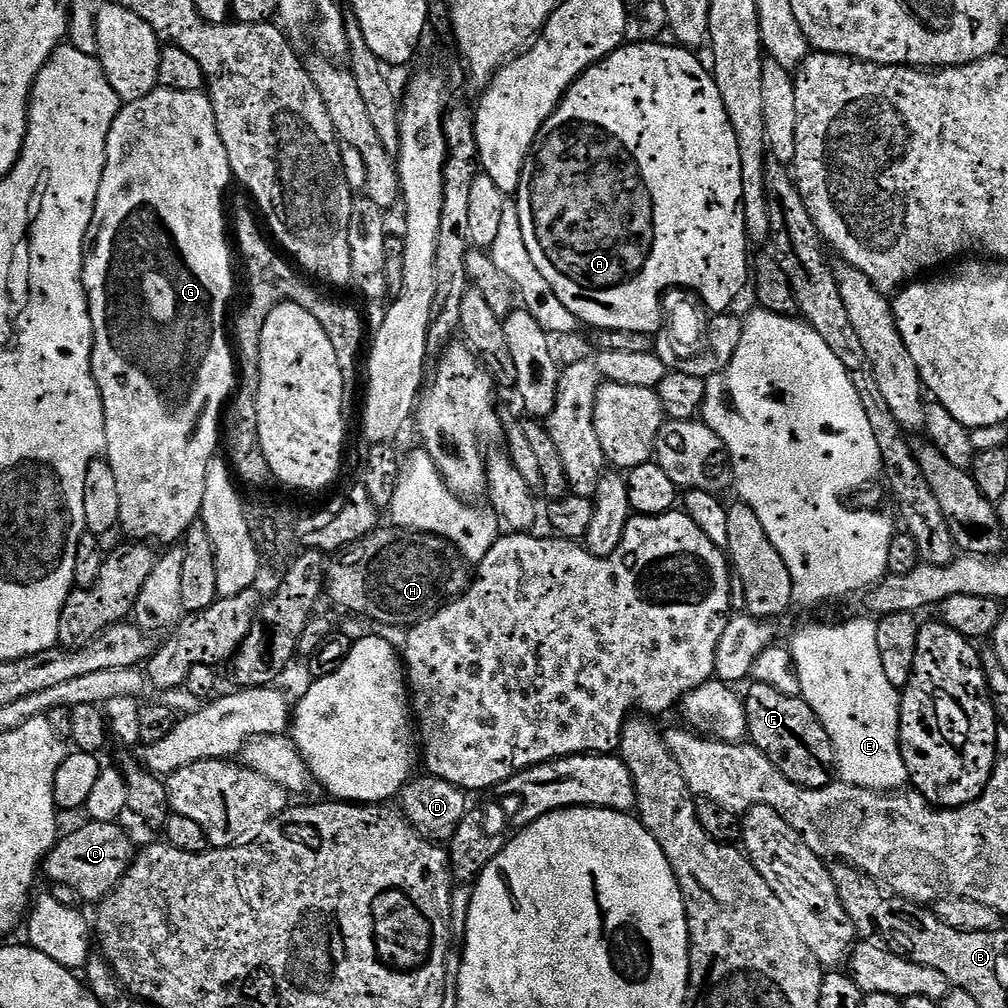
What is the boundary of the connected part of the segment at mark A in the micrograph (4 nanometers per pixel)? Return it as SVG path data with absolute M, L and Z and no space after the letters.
M639 42L625 43L623 46L611 52L610 55L599 60L592 68L588 68L580 75L579 78L568 88L567 94L561 98L560 104L554 110L554 114L550 114L550 118L546 118L546 122L542 126L542 130L536 135L536 141L532 143L532 149L528 152L528 157L524 163L522 170L522 178L518 190L514 194L514 199L518 208L518 219L521 223L523 241L526 242L526 249L530 252L530 257L537 266L539 273L550 286L554 293L557 294L563 306L566 306L570 313L574 314L581 325L589 324L592 330L630 330L631 332L650 332L659 333L662 328L662 297L669 290L692 289L703 300L704 307L709 313L727 313L732 308L731 304L740 296L740 291L744 288L744 283L750 280L750 256L748 260L748 248L750 249L750 241L746 234L746 222L744 221L744 203L742 202L742 158L738 158L738 138L734 134L734 126L730 126L728 115L726 114L726 106L722 106L722 94L718 94L718 86L713 78L711 71L699 60L695 51L679 46L673 46L668 42Z

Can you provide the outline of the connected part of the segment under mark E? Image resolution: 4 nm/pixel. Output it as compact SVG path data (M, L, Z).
M848 620L845 624L808 624L796 632L790 643L792 661L796 664L796 677L800 683L799 695L818 714L836 755L836 772L845 784L859 788L872 788L876 792L903 789L910 777L900 749L900 697L901 689L895 688L886 678L882 654L878 654L877 621Z

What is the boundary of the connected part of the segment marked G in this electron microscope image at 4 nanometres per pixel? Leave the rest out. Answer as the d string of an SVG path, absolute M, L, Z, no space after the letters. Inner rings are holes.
M158 86L146 94L146 98L124 104L114 118L114 126L110 126L110 134L106 138L106 166L102 170L102 182L98 185L98 202L94 206L94 218L90 222L88 243L84 249L84 289L88 295L92 323L92 373L102 394L106 418L106 459L118 481L118 528L132 542L172 546L183 537L191 524L200 520L202 494L206 494L206 470L217 455L222 440L222 413L238 384L238 364L234 359L230 332L224 329L228 303L236 288L236 280L232 277L234 252L230 247L229 233L228 236L224 233L224 191L233 180L230 158L226 158L226 146L222 146L222 138L218 134L212 99L204 92L170 90Z

